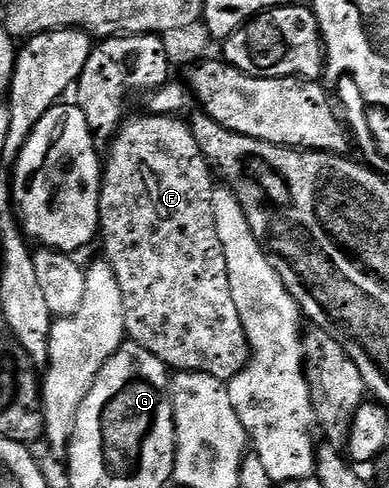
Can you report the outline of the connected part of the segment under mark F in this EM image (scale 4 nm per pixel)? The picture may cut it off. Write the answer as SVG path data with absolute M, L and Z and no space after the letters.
M143 113L140 119L128 118L115 134L109 144L111 156L106 156L105 166L101 171L99 188L99 229L103 239L103 251L113 273L117 277L117 285L121 285L121 297L125 301L125 325L130 342L141 345L153 353L169 369L180 371L196 371L209 373L209 377L217 377L230 381L247 364L249 352L245 329L241 325L241 317L237 313L237 305L233 302L233 292L229 289L229 269L225 265L225 253L221 249L221 237L217 237L217 221L213 217L213 193L217 186L213 178L213 168L201 153L197 145L197 137L193 137L190 126L182 123L182 118L169 115L153 115Z

